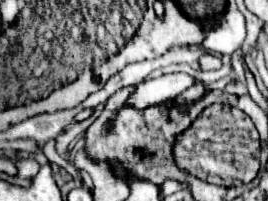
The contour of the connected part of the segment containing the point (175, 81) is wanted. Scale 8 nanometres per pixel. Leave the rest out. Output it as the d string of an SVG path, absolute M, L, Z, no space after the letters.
M178 72L178 74L166 74L156 80L146 80L144 84L138 84L136 92L130 96L128 104L132 108L146 108L154 104L164 104L168 100L174 100L184 90L194 86L198 80L190 74Z

